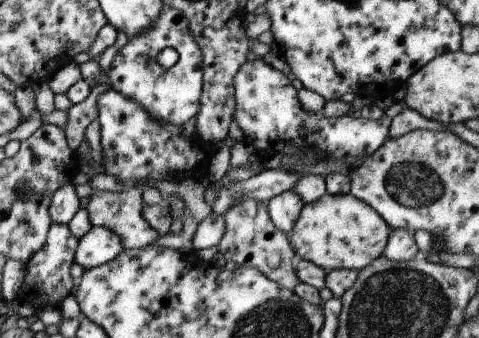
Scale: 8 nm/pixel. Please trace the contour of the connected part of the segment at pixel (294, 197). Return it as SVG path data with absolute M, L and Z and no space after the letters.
M293 190L280 193L267 202L269 217L275 227L281 229L288 238L291 237L291 231L304 205L303 199Z

